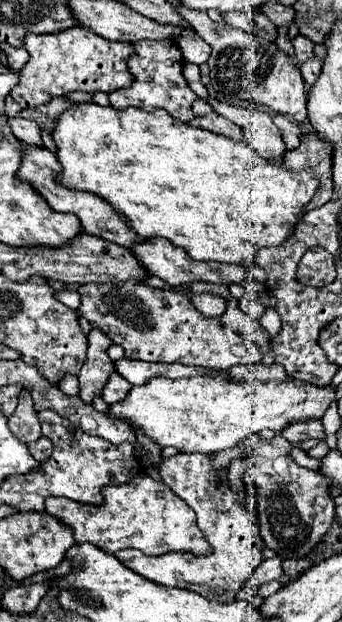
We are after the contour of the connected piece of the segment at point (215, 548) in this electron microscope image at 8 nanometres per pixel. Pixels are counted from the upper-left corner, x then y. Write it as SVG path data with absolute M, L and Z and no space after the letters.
M178 453L174 457L160 459L160 479L196 511L198 527L212 547L210 555L194 555L188 551L164 553L148 557L138 549L122 549L116 557L138 575L154 583L174 583L180 589L198 591L204 597L218 599L220 603L236 601L236 593L252 575L254 567L262 561L262 537L258 535L256 511L248 507L246 491L234 493L228 481L228 469L216 471L212 455L202 453Z

